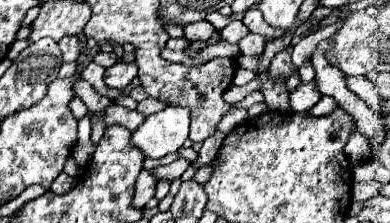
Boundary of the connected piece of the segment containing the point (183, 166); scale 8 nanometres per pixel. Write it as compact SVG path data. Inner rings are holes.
M179 158L171 164L162 166L160 169L153 168L151 173L155 175L157 174L159 179L174 180L180 178L190 165L191 162L189 160Z

